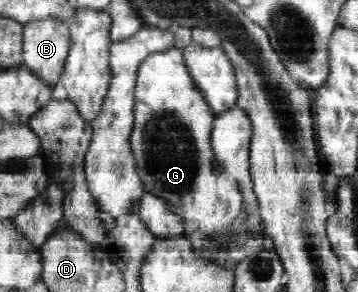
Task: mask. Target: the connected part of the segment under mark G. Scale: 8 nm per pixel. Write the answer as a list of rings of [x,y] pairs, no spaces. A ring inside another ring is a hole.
[[[171,46],[147,54],[137,66],[134,84],[134,125],[130,136],[130,149],[135,169],[144,192],[163,199],[173,214],[182,222],[182,236],[192,246],[192,251],[202,260],[222,270],[235,268],[246,256],[263,248],[262,233],[249,233],[249,246],[233,246],[229,252],[210,250],[206,246],[206,236],[214,230],[229,228],[230,222],[239,212],[242,196],[237,184],[219,184],[223,178],[222,167],[218,164],[210,145],[210,130],[216,114],[211,113],[205,101],[194,87],[185,67],[183,50]]]

